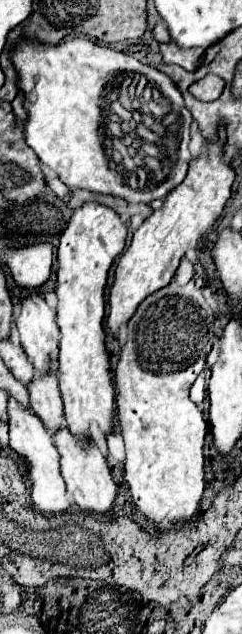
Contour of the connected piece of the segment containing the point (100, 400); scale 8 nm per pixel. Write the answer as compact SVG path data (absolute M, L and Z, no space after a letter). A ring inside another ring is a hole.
M87 202L81 208L75 208L71 214L71 220L67 222L67 228L59 236L57 246L57 288L55 294L59 298L57 304L57 326L61 330L59 340L59 388L65 404L65 418L71 426L71 432L79 438L89 438L89 424L97 422L103 434L109 434L113 428L113 416L115 416L115 386L113 386L113 372L109 364L109 354L105 346L105 330L103 330L103 318L105 318L105 286L109 268L115 262L115 258L123 252L127 240L127 228L121 222L119 214L103 204Z

